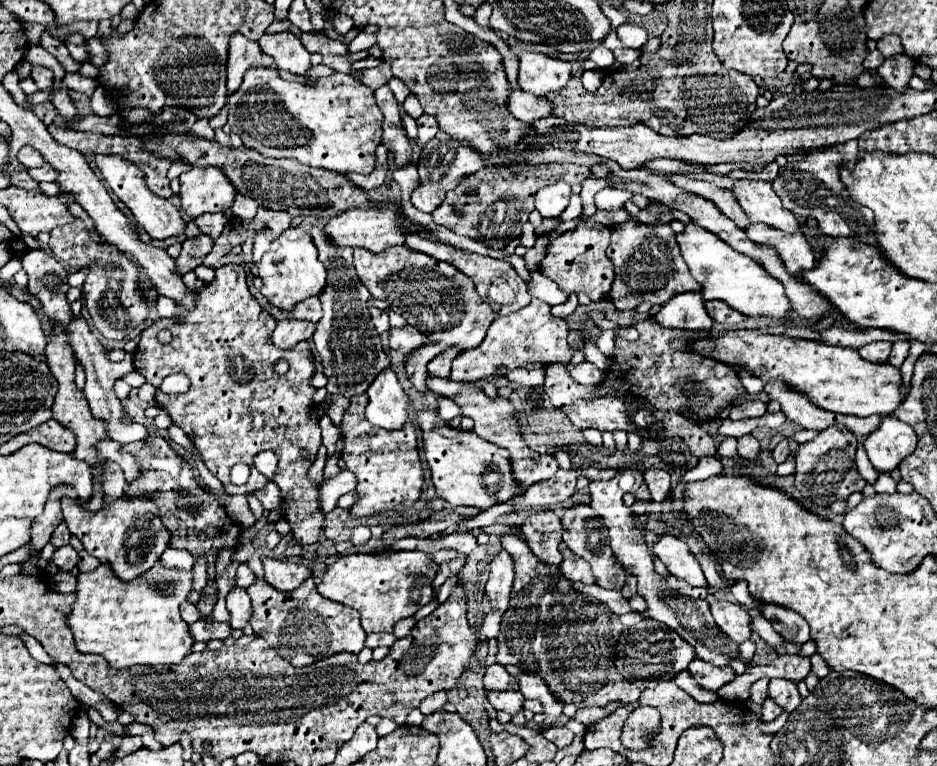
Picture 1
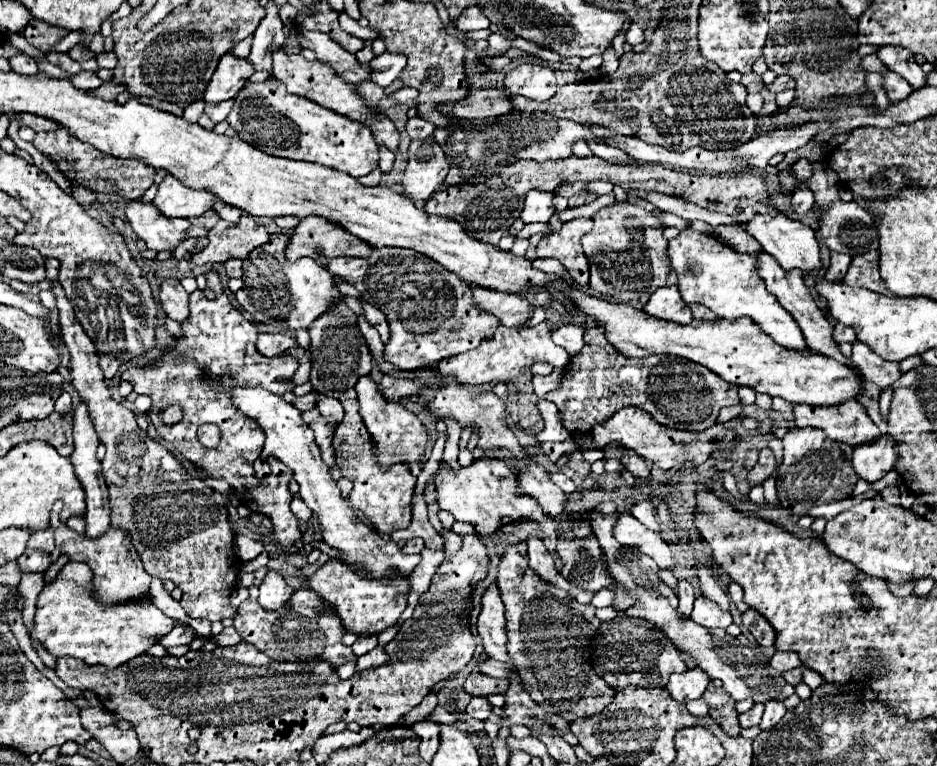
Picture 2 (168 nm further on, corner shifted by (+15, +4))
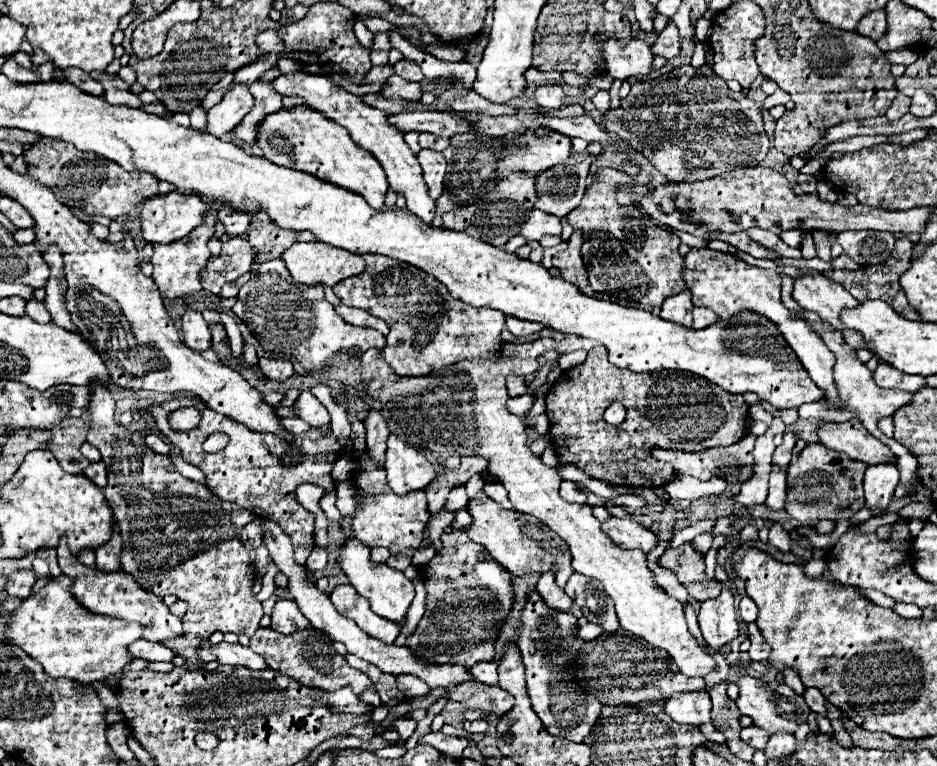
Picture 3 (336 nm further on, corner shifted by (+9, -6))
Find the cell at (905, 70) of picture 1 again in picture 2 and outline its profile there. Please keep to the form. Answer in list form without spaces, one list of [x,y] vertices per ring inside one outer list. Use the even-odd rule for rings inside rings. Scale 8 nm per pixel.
[[[886,70],[880,76],[882,76],[884,92],[886,92],[890,102],[900,102],[900,100],[904,100],[914,90],[908,82],[904,82],[904,78],[900,78],[900,74],[896,74],[892,70]]]

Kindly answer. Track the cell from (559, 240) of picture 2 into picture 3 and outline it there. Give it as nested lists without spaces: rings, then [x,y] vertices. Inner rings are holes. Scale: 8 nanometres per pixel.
[[[576,230],[568,240],[568,248],[556,254],[552,258],[552,264],[562,272],[562,278],[584,290],[588,286],[588,274],[580,256],[580,244],[582,244],[582,232]]]

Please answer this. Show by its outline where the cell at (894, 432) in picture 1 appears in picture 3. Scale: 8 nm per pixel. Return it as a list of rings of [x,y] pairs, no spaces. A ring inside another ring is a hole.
[[[894,464],[868,466],[864,476],[864,496],[866,508],[872,512],[872,516],[882,516],[888,512],[898,482],[900,474]]]

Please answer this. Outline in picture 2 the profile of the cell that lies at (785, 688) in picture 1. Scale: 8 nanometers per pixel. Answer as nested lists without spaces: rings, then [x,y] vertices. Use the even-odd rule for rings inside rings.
[[[776,700],[774,702],[766,702],[764,706],[766,706],[766,710],[764,710],[764,716],[762,716],[760,728],[762,730],[770,730],[780,722],[780,718],[786,712],[786,706],[784,706],[784,702],[776,702]]]

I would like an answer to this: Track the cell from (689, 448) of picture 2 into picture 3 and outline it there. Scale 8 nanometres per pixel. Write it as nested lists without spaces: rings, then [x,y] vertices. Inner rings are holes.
[[[746,434],[738,444],[726,446],[726,448],[710,448],[710,450],[702,450],[702,452],[680,452],[680,450],[662,450],[662,448],[654,448],[652,456],[656,460],[662,462],[670,462],[676,470],[676,474],[688,474],[694,476],[698,480],[710,480],[712,476],[718,476],[726,482],[746,482],[748,478],[752,478],[752,466],[754,466],[754,442],[756,442],[756,434]]]

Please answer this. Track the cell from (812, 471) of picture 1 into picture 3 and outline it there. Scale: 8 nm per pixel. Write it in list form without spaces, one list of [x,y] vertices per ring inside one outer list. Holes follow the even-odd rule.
[[[798,440],[792,452],[792,462],[788,466],[788,500],[786,512],[796,524],[814,526],[820,520],[848,520],[860,508],[864,508],[862,476],[866,464],[844,456],[842,452],[824,448],[822,444],[812,444]]]

